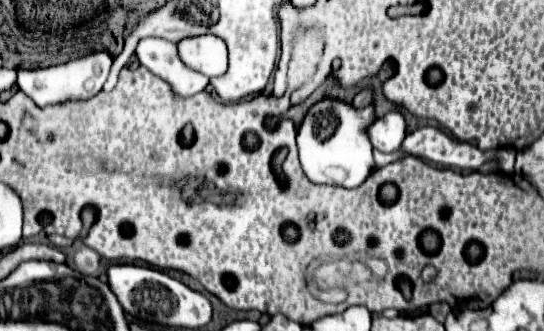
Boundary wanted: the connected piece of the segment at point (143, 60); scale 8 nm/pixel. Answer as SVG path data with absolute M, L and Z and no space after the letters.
M142 38L138 42L136 54L140 64L166 80L172 92L180 98L190 98L208 86L208 78L204 74L188 68L180 60L178 48L172 42L162 38Z

